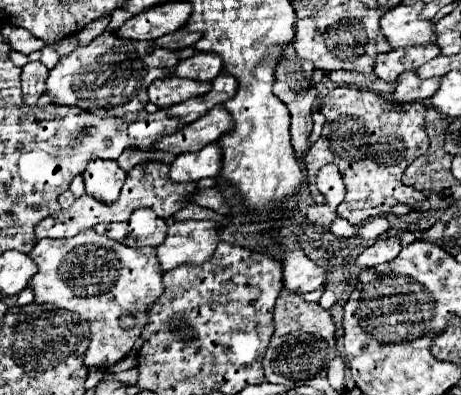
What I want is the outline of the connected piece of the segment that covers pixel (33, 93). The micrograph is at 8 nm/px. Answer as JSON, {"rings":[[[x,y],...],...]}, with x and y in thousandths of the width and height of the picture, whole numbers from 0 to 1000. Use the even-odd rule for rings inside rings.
{"rings":[[[59,159],[46,185],[46,225],[50,225],[50,256],[54,266],[76,266],[80,251],[98,235],[98,205],[102,205],[106,175],[89,159]]]}

